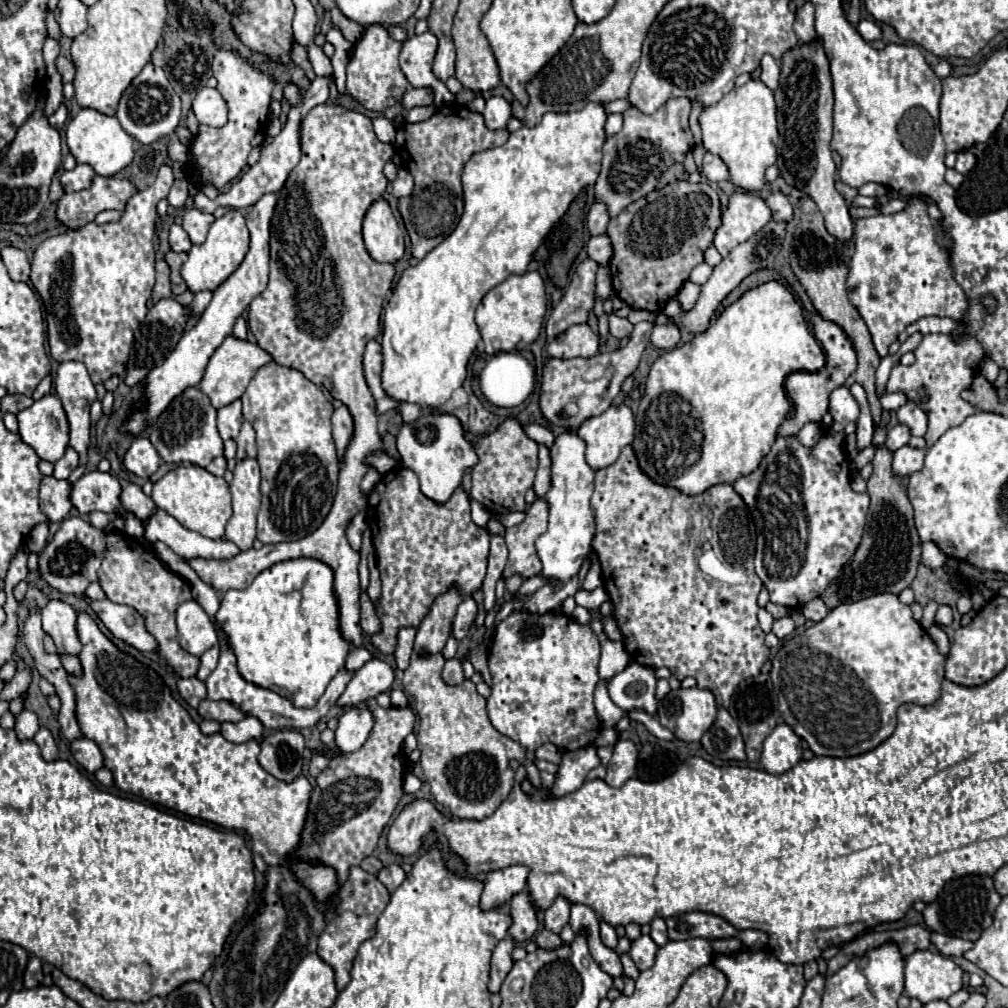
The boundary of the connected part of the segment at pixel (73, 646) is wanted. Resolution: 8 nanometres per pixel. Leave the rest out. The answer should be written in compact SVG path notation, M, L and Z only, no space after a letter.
M48 601L42 609L42 629L54 639L58 655L78 655L82 643L76 631L76 611L62 601Z

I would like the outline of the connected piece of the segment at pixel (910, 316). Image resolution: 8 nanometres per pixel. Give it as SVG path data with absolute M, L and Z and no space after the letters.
M912 197L910 203L894 215L874 215L856 221L856 251L852 255L848 271L848 297L858 309L860 317L866 321L872 343L880 357L888 355L888 347L898 339L898 335L914 321L936 315L950 319L964 319L970 309L970 299L954 281L954 269L948 251L951 239L936 219L928 215L928 203L924 197Z

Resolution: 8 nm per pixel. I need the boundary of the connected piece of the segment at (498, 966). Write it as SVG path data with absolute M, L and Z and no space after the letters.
M508 935L504 937L494 953L492 953L492 969L490 969L490 983L488 983L488 991L490 993L498 993L502 981L506 979L506 975L510 973L514 961L512 961L512 951L514 951L514 939Z

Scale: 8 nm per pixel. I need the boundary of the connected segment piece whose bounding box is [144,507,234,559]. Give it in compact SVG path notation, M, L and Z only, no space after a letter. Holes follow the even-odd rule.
M158 509L146 521L144 537L148 541L166 543L176 555L182 559L190 557L234 557L234 549L228 549L228 541L212 541L194 531L184 529L174 517L170 517L164 509ZM226 543L226 553L224 553Z

